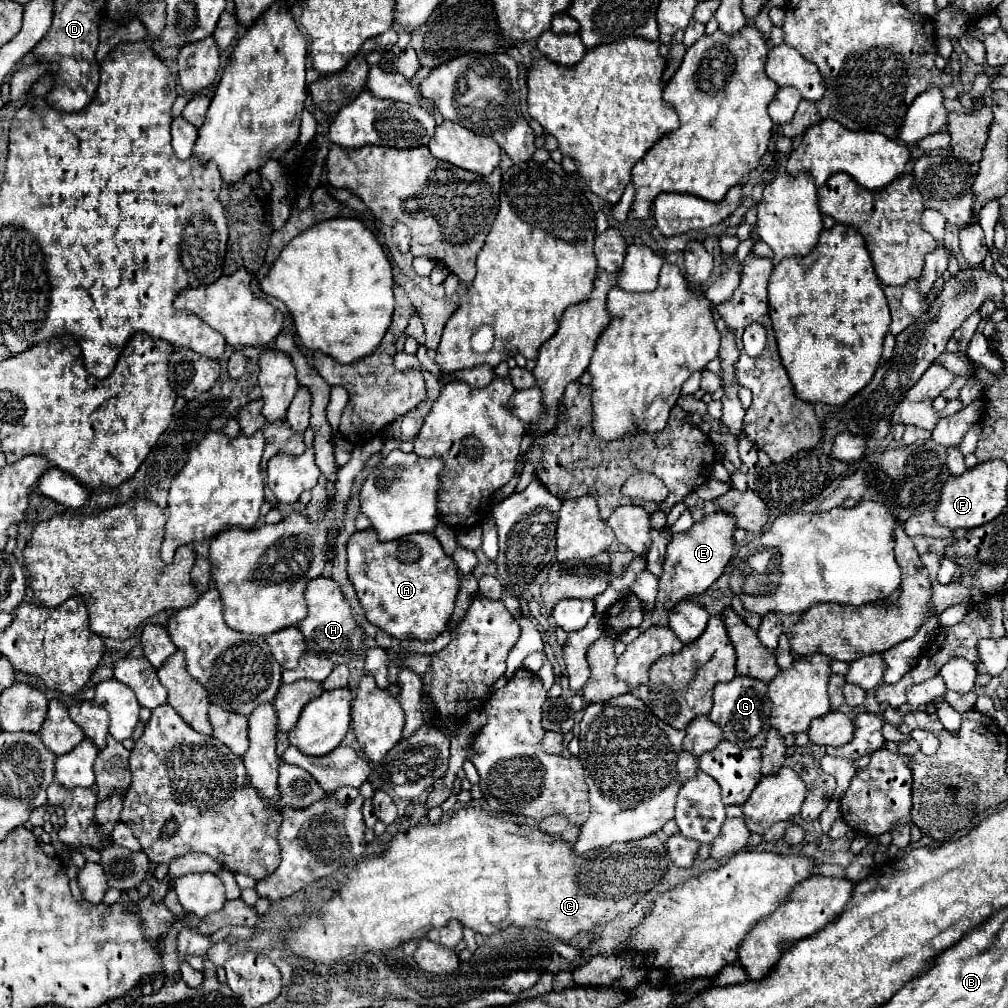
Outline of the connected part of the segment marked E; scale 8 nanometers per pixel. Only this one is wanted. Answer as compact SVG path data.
M712 512L706 514L700 522L696 522L688 532L680 532L672 536L664 558L664 572L658 578L660 586L658 586L656 606L652 612L654 624L666 626L668 612L672 606L676 606L680 600L702 594L714 580L722 576L726 564L734 554L734 530L736 530L736 520L732 520L732 516L724 516L722 512Z

